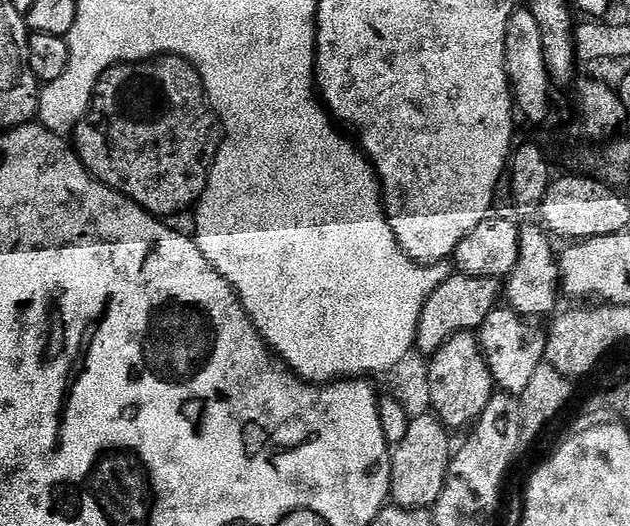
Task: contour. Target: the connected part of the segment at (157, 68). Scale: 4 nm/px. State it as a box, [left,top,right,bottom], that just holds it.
[71,55,219,217]

